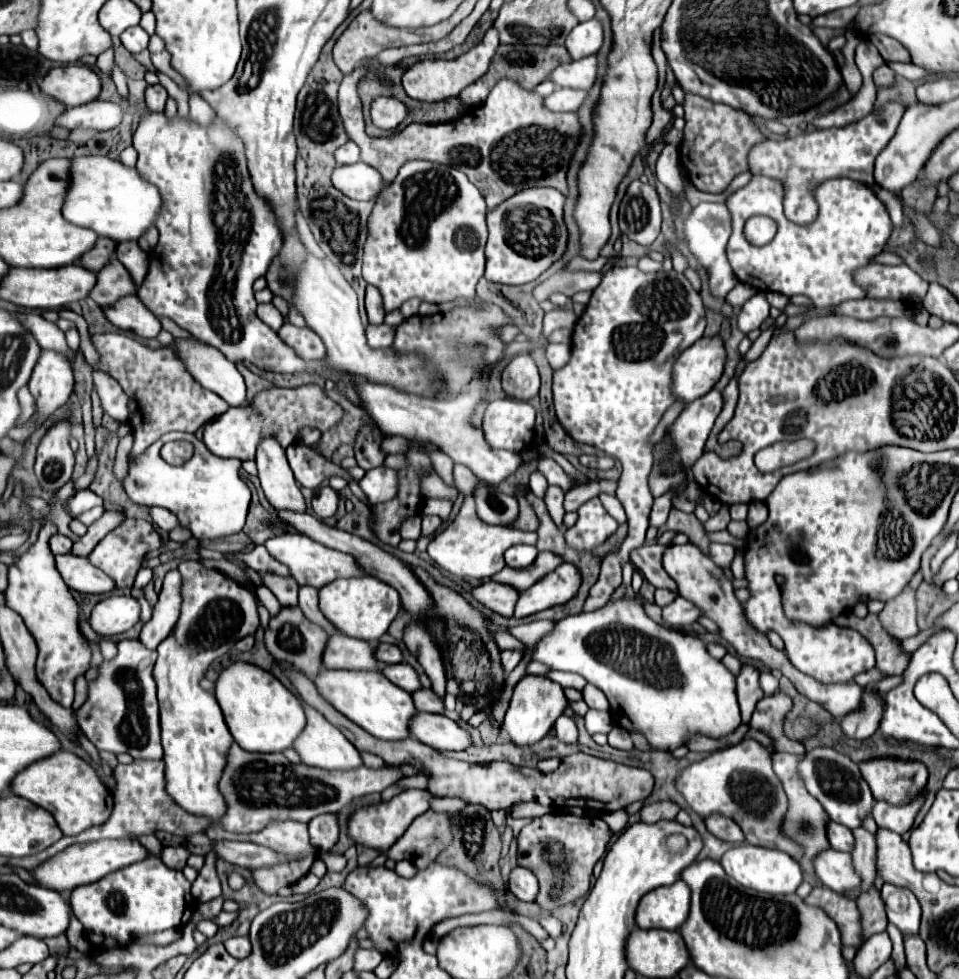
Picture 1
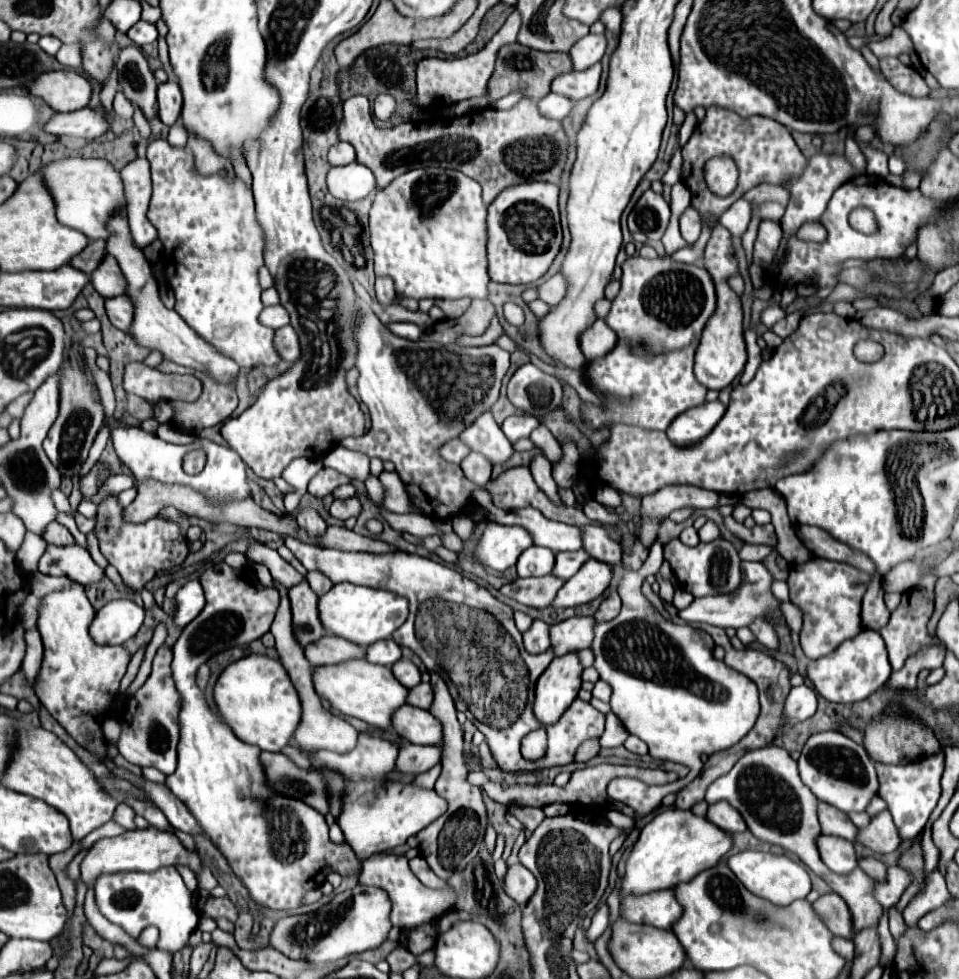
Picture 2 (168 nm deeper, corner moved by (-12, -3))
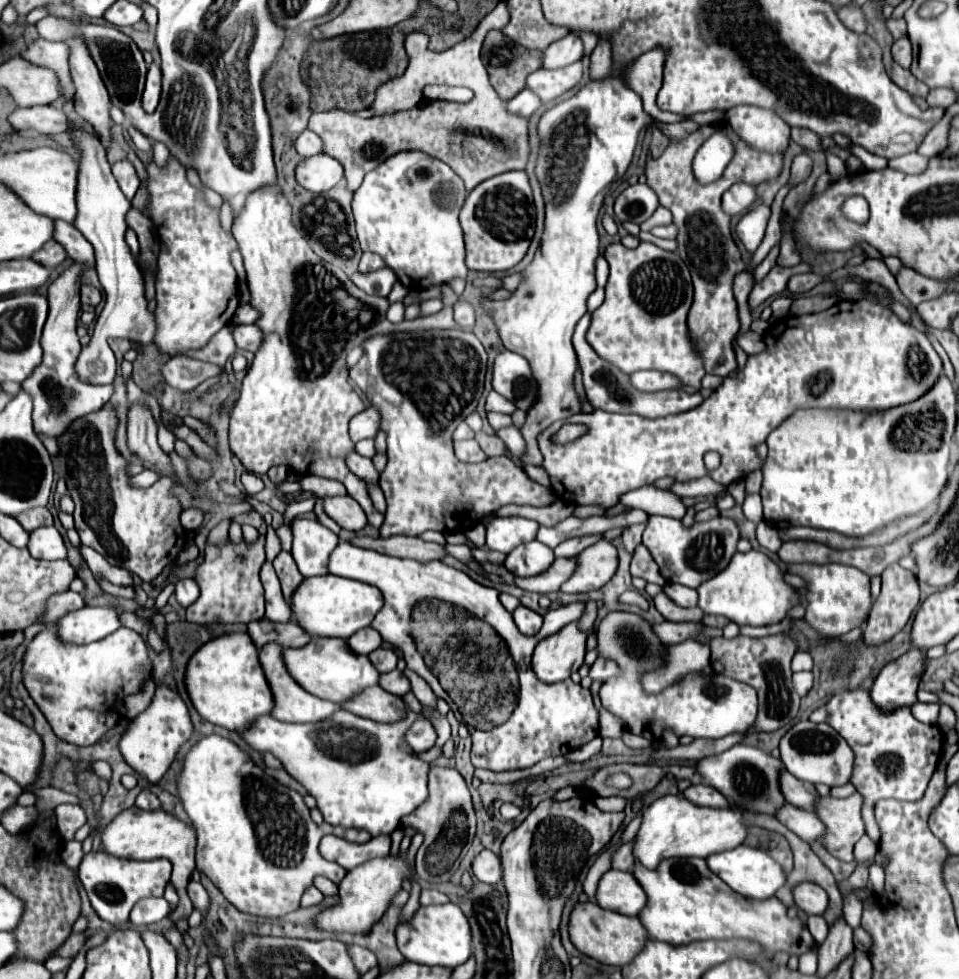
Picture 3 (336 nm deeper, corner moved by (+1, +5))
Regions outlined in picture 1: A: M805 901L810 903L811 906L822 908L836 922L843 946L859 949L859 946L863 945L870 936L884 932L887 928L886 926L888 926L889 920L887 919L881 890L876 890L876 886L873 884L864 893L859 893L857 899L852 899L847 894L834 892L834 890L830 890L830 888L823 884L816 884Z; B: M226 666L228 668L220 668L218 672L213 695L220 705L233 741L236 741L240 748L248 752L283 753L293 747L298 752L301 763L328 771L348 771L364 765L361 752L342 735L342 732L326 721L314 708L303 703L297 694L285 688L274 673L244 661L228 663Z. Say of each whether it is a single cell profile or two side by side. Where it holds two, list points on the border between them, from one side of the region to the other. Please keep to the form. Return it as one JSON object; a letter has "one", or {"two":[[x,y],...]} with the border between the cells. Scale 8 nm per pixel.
{"A":{"two":[[855,899],[854,901],[860,911],[862,930],[866,939]]},"B":{"two":[[303,703],[302,707],[306,722],[293,742],[293,746]]}}

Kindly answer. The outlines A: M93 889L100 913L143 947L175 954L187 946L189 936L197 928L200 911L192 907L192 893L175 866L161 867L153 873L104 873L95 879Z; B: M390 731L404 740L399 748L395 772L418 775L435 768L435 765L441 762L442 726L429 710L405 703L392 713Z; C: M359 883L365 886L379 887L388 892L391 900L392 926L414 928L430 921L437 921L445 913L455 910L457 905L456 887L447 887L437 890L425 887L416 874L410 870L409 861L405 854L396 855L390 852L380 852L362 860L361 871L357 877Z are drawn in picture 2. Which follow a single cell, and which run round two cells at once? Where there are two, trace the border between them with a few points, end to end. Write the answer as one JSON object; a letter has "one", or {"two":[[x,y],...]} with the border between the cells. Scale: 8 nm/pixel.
{"A":{"two":[[137,938],[137,933],[141,929],[152,924],[158,930],[157,947]]},"B":{"two":[[404,742],[422,744],[440,744]]},"C":"one"}

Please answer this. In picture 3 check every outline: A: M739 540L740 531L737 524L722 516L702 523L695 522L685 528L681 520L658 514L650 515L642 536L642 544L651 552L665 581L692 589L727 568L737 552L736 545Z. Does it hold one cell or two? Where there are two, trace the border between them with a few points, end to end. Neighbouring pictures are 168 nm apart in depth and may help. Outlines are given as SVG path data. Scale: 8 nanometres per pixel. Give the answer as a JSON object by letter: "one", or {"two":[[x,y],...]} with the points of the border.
{"A":"one"}

